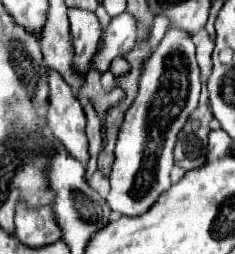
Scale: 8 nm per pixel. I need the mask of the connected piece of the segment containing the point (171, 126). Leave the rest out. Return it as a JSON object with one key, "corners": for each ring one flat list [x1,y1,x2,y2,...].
{"corners":[[171,26,149,60,143,64,137,96,125,112,123,124,119,128,115,162,109,174,111,190,107,194,107,204,113,212,123,216,143,214,165,190,169,190,173,146,179,130,185,126,189,114,199,102,199,92,199,66,191,34]]}

